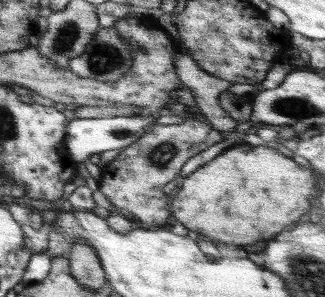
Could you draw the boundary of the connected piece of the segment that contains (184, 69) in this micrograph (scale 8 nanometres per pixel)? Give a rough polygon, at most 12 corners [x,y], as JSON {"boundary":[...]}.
{"boundary":[[175,54],[183,86],[200,113],[232,141],[242,133],[219,104],[233,82],[210,75],[191,56]]}

